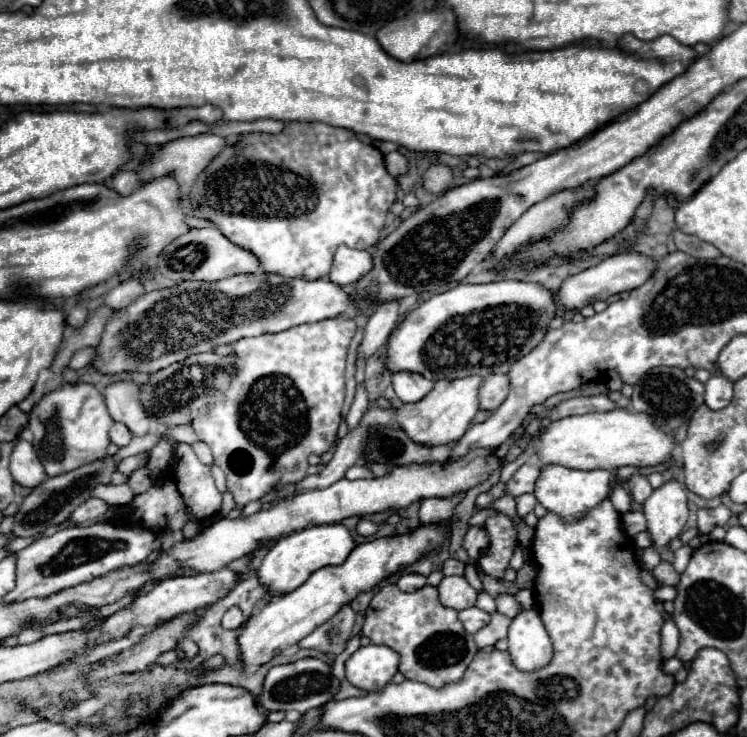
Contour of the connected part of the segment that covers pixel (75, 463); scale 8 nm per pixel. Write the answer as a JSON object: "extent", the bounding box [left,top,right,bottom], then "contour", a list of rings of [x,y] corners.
{"extent":[28,382,114,476],"contour":[[[66,382],[60,388],[44,394],[28,416],[28,428],[34,434],[32,444],[46,470],[46,476],[58,476],[60,472],[76,470],[78,466],[106,456],[106,448],[110,444],[108,430],[114,424],[114,420],[106,410],[102,392],[94,384]]]}

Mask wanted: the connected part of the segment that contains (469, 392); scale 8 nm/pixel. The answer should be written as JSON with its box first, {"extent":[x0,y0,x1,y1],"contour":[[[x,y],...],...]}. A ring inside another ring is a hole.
{"extent":[396,376,484,446],"contour":[[[466,376],[458,380],[438,380],[434,388],[428,392],[428,396],[424,396],[420,402],[400,406],[396,420],[400,428],[412,440],[420,444],[440,446],[440,444],[456,442],[468,430],[468,420],[472,420],[472,416],[480,410],[478,388],[482,386],[482,382],[484,382],[482,376]]]}

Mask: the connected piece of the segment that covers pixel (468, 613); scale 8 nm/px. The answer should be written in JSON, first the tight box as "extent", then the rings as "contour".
{"extent":[458,608,490,634],"contour":[[[466,608],[458,612],[464,628],[468,634],[476,634],[480,628],[484,628],[490,622],[490,614],[480,608]]]}

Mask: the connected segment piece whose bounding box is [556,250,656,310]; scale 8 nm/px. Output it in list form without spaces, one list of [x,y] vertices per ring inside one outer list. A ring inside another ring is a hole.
[[[632,250],[608,256],[602,262],[598,262],[596,266],[580,272],[576,276],[570,276],[562,284],[560,292],[556,294],[556,302],[558,302],[558,306],[562,306],[566,310],[580,310],[580,308],[584,308],[588,304],[594,304],[598,300],[606,300],[612,294],[620,294],[624,290],[634,290],[634,288],[642,286],[654,274],[654,268],[656,268],[654,258],[632,252]]]

